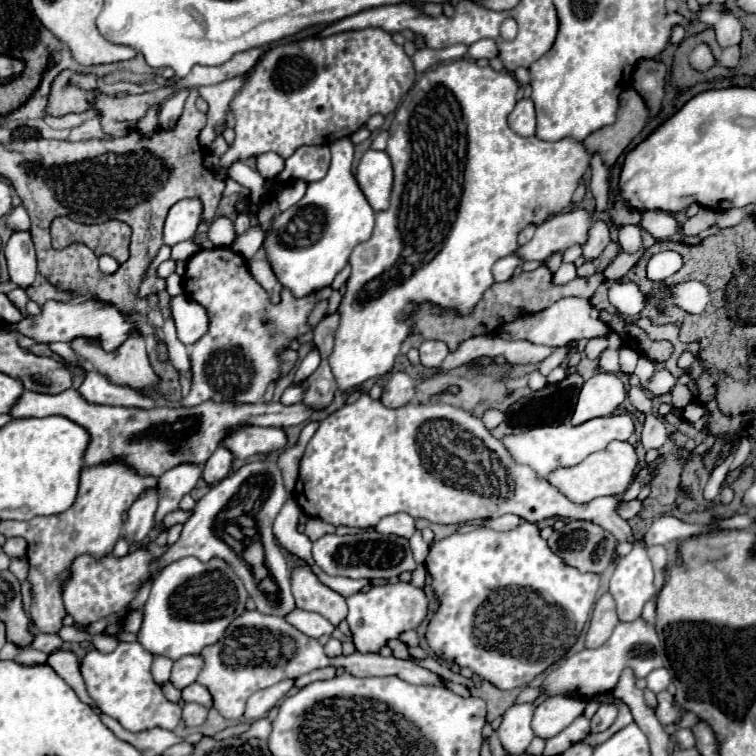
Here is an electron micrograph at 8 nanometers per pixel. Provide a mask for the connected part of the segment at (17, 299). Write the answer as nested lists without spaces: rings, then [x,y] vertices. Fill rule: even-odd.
[[[14,289],[14,291],[10,291],[8,293],[8,299],[14,303],[14,307],[24,315],[24,317],[30,317],[30,313],[26,311],[26,305],[28,305],[28,295],[26,295],[26,291],[24,289]]]

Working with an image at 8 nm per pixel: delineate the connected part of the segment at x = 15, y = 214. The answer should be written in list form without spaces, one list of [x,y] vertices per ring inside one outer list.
[[[22,205],[12,209],[12,213],[8,217],[8,223],[14,231],[30,231],[30,219],[28,219],[28,213]]]

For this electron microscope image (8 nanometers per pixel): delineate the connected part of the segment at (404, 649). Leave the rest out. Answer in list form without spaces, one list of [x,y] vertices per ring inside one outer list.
[[[394,639],[392,641],[388,641],[387,645],[391,648],[392,654],[396,658],[404,660],[412,660],[408,647],[402,641]]]

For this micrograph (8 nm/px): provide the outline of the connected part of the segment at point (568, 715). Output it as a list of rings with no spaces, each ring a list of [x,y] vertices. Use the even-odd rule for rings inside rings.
[[[548,697],[544,699],[534,713],[532,729],[538,737],[550,739],[566,729],[578,715],[582,715],[586,701],[580,697]]]

